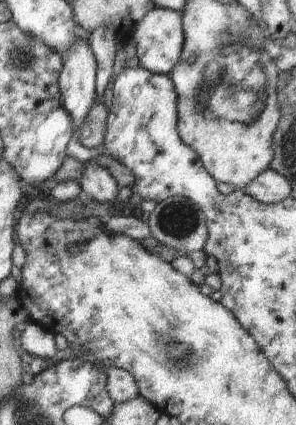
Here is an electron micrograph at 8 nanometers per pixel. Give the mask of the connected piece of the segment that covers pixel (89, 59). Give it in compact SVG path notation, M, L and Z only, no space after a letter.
M84 39L78 41L66 51L58 84L64 109L72 117L74 132L80 129L96 100L96 59Z

